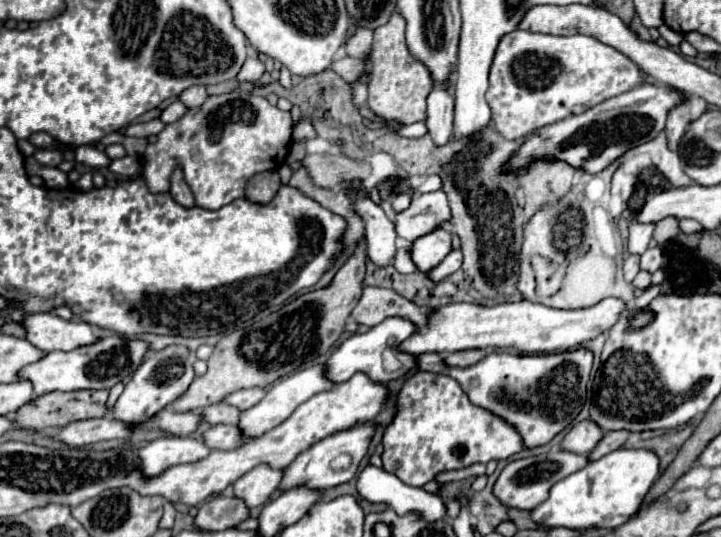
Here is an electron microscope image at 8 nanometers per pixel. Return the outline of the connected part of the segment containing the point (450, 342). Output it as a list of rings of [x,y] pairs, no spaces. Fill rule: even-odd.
[[[608,297],[588,309],[562,311],[540,303],[530,303],[526,299],[518,303],[502,303],[496,307],[478,307],[470,303],[452,303],[430,313],[430,321],[424,329],[408,337],[400,349],[412,355],[422,353],[442,353],[442,351],[462,351],[462,349],[484,349],[484,347],[516,347],[522,353],[552,353],[568,351],[594,339],[596,335],[608,331],[622,313],[624,303],[620,299]]]

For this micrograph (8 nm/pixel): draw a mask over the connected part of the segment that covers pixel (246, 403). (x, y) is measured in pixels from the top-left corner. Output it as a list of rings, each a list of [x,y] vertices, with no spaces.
[[[252,387],[252,389],[236,391],[236,393],[228,395],[224,401],[244,411],[244,409],[250,409],[250,407],[254,407],[256,403],[260,403],[260,401],[262,401],[262,395],[266,395],[266,389],[262,389],[262,387]]]

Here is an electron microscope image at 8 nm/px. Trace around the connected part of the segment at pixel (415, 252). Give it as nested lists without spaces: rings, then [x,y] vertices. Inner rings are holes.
[[[436,227],[434,231],[430,231],[430,235],[422,235],[412,243],[410,257],[414,265],[422,273],[426,273],[432,267],[436,267],[452,251],[450,243],[452,243],[452,237],[446,231],[446,227]]]

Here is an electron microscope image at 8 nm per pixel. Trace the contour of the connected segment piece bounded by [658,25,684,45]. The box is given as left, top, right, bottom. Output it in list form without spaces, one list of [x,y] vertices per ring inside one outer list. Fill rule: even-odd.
[[[660,25],[658,27],[658,31],[660,31],[660,35],[670,43],[670,45],[680,45],[682,43],[682,33],[678,33],[678,31],[674,31],[674,29],[670,29],[670,27],[666,27],[666,25]]]

